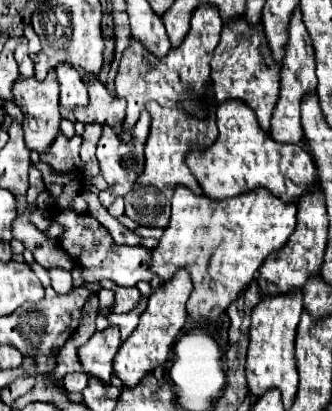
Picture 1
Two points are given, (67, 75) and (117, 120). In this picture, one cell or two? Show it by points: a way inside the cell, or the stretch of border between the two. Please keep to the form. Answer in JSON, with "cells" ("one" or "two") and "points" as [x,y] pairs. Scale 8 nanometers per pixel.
{"cells":"two","points":[[73,110],[77,106],[89,105],[89,95],[83,78]]}

